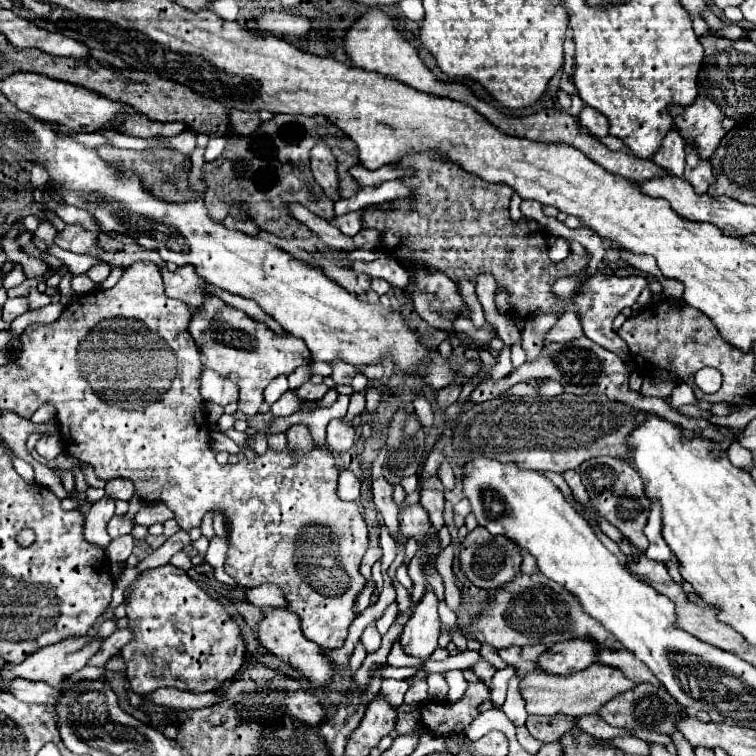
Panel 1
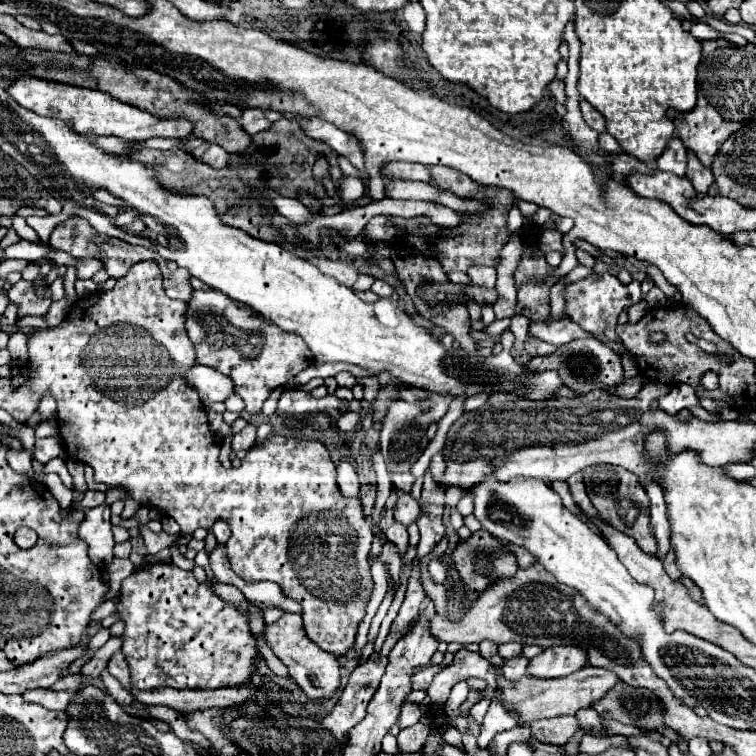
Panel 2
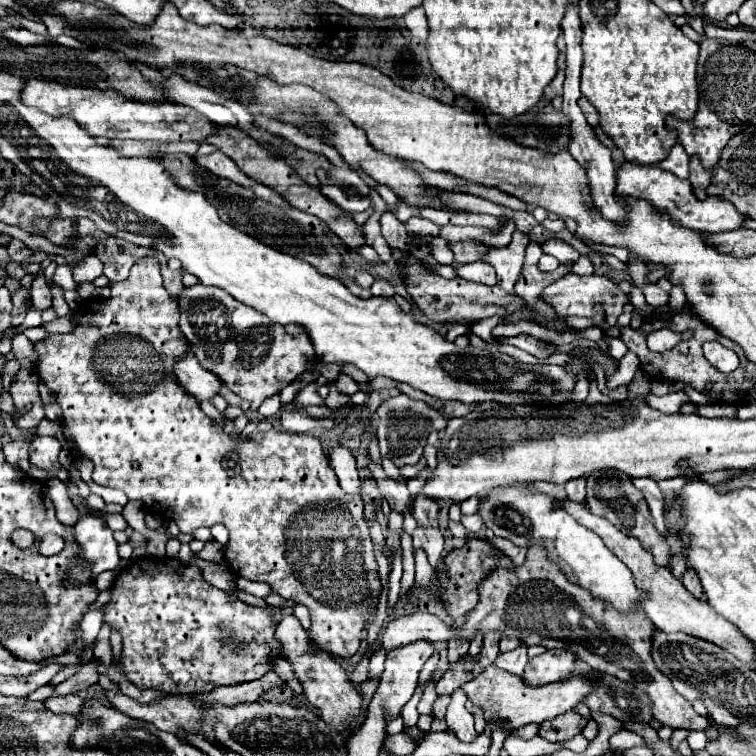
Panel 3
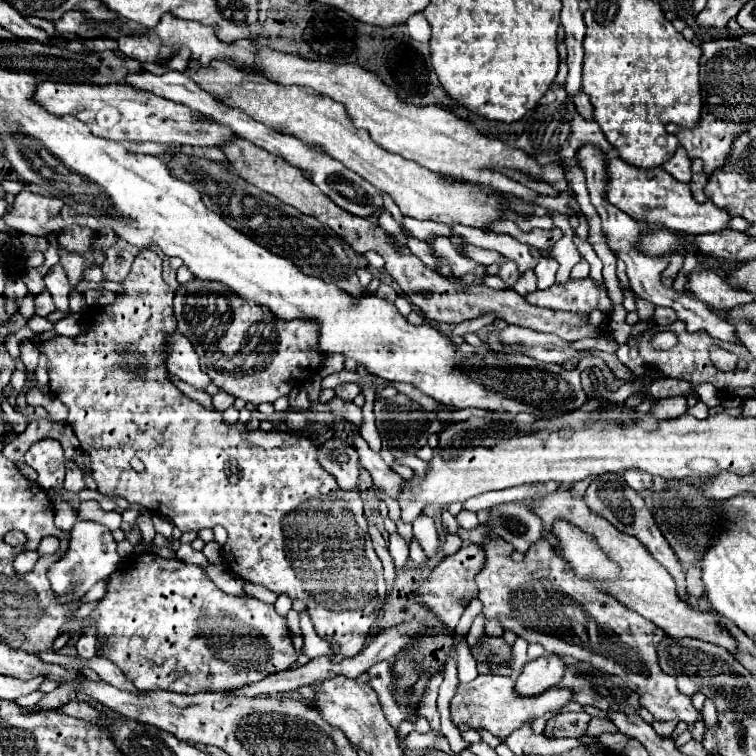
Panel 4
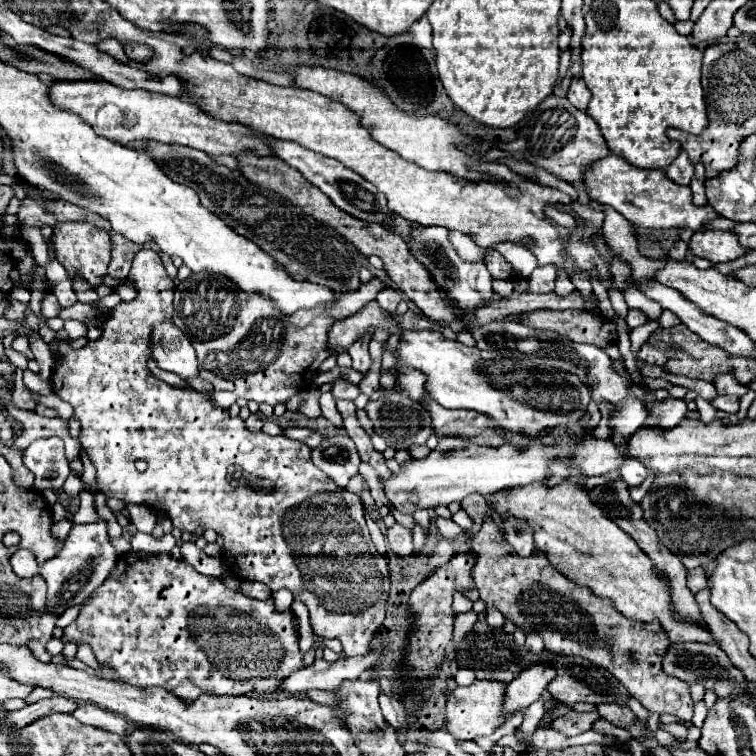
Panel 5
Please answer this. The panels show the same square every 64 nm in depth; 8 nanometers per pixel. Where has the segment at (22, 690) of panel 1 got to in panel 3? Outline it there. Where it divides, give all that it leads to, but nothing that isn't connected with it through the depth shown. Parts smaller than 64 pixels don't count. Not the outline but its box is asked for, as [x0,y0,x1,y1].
[44,694,82,714]

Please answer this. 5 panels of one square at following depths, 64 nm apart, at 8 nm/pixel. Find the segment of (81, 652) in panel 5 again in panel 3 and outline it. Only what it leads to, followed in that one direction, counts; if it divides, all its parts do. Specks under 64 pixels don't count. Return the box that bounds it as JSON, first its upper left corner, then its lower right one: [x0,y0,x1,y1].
[80,608,106,646]

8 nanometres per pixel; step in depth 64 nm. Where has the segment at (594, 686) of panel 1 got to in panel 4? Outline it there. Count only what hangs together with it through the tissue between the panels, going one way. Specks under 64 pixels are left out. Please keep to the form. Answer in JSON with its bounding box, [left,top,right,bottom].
[452,674,574,740]

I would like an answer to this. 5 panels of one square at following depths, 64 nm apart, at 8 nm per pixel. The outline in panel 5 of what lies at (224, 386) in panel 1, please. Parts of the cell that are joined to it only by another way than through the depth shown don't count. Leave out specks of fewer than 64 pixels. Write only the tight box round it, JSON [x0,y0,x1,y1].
[152,322,200,380]

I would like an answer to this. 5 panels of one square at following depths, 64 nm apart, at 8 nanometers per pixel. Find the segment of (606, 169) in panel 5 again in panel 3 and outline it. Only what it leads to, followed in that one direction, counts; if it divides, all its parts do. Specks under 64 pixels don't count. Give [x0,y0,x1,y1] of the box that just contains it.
[616,162,750,234]

